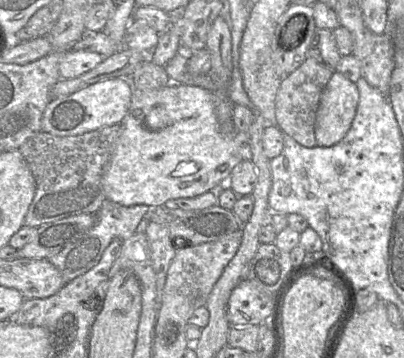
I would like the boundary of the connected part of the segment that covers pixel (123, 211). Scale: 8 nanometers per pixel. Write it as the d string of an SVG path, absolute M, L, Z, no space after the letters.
M105 199L99 211L96 213L96 224L48 260L60 271L66 283L70 282L95 267L99 263L103 252L114 238L126 240L134 235L138 223L149 209L150 207L144 204L123 206L109 199Z

